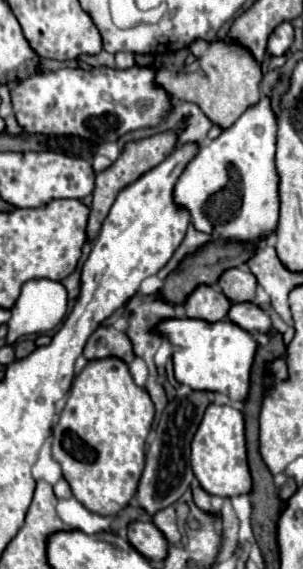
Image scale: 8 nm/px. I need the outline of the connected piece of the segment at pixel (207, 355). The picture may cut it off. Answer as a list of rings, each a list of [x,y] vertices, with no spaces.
[[[171,319],[167,323],[167,339],[179,347],[173,355],[175,379],[195,391],[225,393],[231,401],[245,401],[251,385],[251,367],[259,343],[251,333],[231,321],[203,323],[201,319]]]

